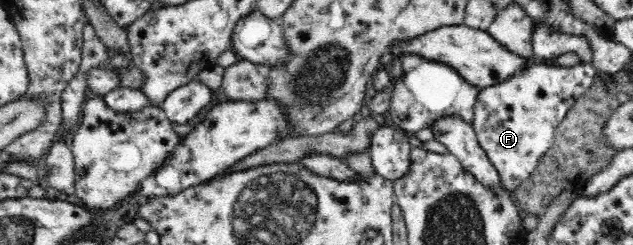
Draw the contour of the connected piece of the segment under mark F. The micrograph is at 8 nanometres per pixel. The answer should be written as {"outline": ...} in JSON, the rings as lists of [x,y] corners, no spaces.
{"outline":[[[581,62],[573,67],[552,63],[528,65],[507,81],[481,89],[472,128],[508,191],[511,192],[535,171],[540,157],[554,145],[557,125],[577,97],[591,87],[598,73],[592,63]]]}

